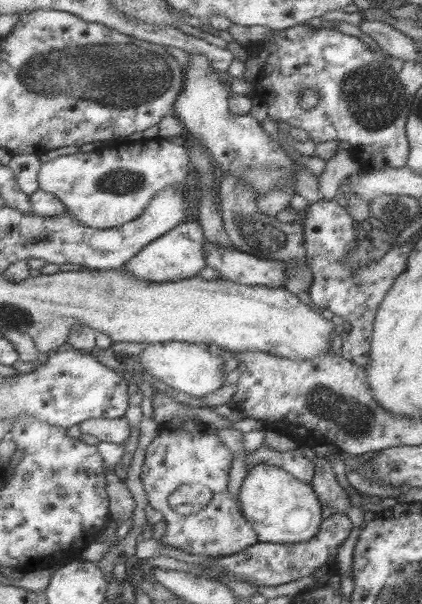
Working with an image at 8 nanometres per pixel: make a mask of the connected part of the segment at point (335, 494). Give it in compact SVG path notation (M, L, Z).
M327 457L317 458L314 464L316 465L316 475L312 485L321 501L334 509L333 514L345 514L350 507L349 498L345 489L337 481L333 465L329 463Z

